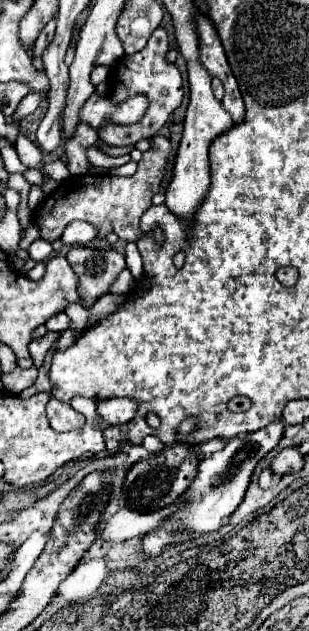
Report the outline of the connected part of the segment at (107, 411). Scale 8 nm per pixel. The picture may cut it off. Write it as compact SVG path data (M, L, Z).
M111 398L97 400L97 418L105 420L109 425L129 422L137 412L137 402L131 398Z

